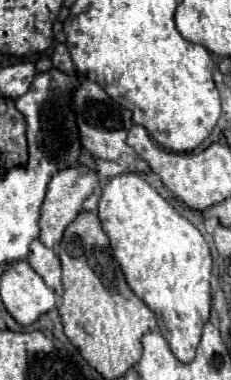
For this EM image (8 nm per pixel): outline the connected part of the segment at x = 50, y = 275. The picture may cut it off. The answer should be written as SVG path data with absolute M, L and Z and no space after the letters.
M34 239L30 243L28 263L44 279L44 283L48 287L52 287L56 293L62 291L62 285L60 285L60 259L52 249L44 247L40 239Z

